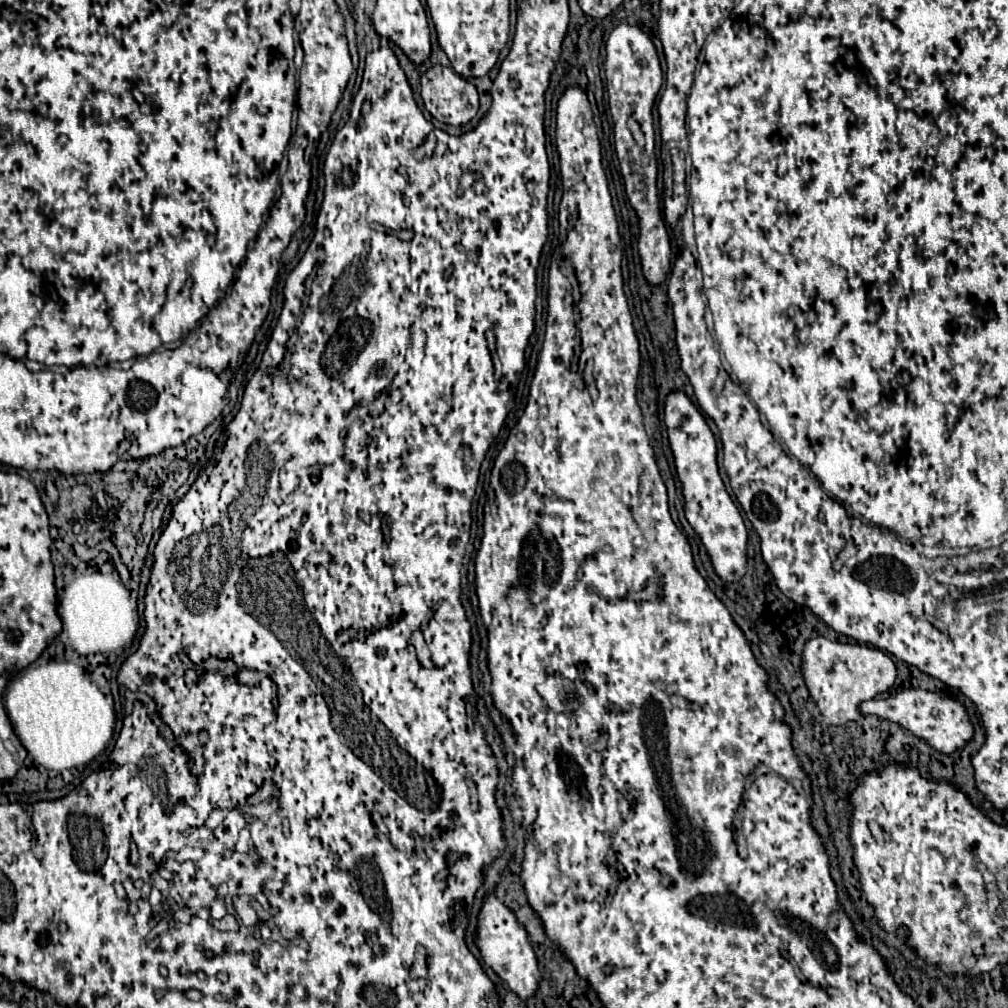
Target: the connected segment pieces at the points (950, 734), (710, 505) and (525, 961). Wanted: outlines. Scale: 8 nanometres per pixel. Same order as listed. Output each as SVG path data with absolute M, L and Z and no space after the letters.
M904 690L896 698L890 698L890 700L878 700L878 698L864 700L864 702L860 702L858 712L876 714L876 716L888 718L892 722L898 722L900 726L904 726L910 732L914 732L916 736L924 738L938 752L944 752L944 754L950 754L952 750L964 746L974 734L972 724L960 702L956 702L954 698L944 698L934 692L926 692L926 690Z
M670 392L664 402L664 422L668 442L674 454L678 480L684 494L684 516L694 532L700 536L716 574L724 582L738 582L746 574L746 546L748 532L740 510L728 496L716 464L716 440L708 428L702 412L692 404L684 392Z
M494 894L488 896L486 904L480 910L478 916L478 938L476 944L480 948L480 954L484 958L484 962L504 980L508 982L510 990L514 990L522 1000L528 1000L530 996L534 996L534 992L538 990L538 984L544 976L544 972L540 970L536 952L532 948L530 936L526 932L526 926L518 922L516 914L506 908Z

